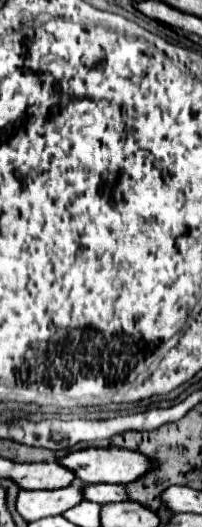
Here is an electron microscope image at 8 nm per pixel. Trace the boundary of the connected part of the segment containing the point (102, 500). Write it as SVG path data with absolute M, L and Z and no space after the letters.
M89 485L87 499L95 501L99 505L105 505L105 503L127 501L129 497L127 497L127 491L123 485Z

